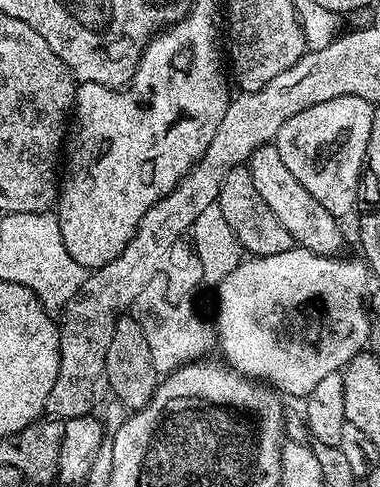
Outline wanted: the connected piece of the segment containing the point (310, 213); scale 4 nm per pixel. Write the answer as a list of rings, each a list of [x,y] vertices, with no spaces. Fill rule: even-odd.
[[[271,144],[256,148],[256,152],[252,152],[248,165],[252,172],[252,184],[256,184],[256,192],[260,192],[264,204],[268,204],[268,208],[272,208],[272,216],[276,216],[276,220],[280,220],[280,224],[284,224],[284,228],[288,228],[288,232],[301,249],[310,250],[313,254],[331,256],[337,255],[341,251],[338,250],[342,246],[342,230],[338,227],[339,219],[332,212],[328,212],[328,208],[324,208],[324,204],[320,204],[320,200],[316,196],[312,196],[312,192],[308,192],[308,188],[304,188],[304,184],[300,184],[300,180],[296,180],[296,176],[292,176],[292,171],[284,165],[284,160],[280,160],[277,145]]]

